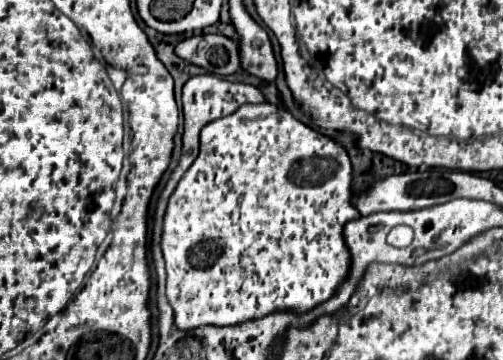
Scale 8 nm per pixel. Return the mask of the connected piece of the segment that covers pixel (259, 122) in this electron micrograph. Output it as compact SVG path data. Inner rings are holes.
M270 102L246 104L246 106L240 106L234 114L228 114L228 116L224 116L224 118L218 118L218 120L208 122L208 124L202 128L202 132L200 132L200 154L198 154L198 158L194 160L194 164L186 170L186 174L182 176L182 180L178 182L174 194L172 194L170 200L168 200L168 208L166 208L166 214L164 214L164 228L166 228L166 230L162 230L160 246L165 260L166 274L168 274L168 278L166 278L166 296L168 296L168 302L170 302L172 310L174 310L174 326L176 326L178 330L194 330L194 328L200 328L200 326L234 326L234 324L242 324L242 322L248 322L248 320L264 318L264 316L274 314L274 312L284 312L284 308L288 308L288 306L290 306L290 308L288 308L286 312L296 312L296 314L304 314L304 312L312 310L316 304L320 304L320 302L332 298L332 296L338 292L338 288L344 284L344 280L348 278L348 272L350 272L350 264L352 264L352 262L350 262L350 250L346 248L346 242L344 242L342 232L344 232L346 222L358 220L358 218L360 218L360 212L358 212L356 206L352 204L352 164L350 164L350 156L348 156L346 148L344 148L340 142L332 140L330 136L324 136L324 134L316 132L314 128L306 126L302 120L298 120L296 116L292 116L288 110L282 110L282 108L278 108L276 104L270 104Z

